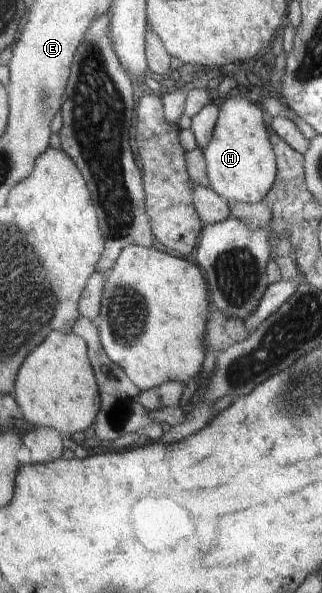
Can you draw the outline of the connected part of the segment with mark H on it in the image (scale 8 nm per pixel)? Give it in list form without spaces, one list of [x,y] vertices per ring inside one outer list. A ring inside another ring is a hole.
[[[231,93],[220,102],[213,138],[203,155],[210,188],[227,202],[255,204],[263,201],[274,188],[279,168],[270,134],[267,134],[268,121],[262,106],[246,96]]]

